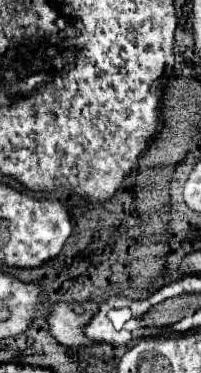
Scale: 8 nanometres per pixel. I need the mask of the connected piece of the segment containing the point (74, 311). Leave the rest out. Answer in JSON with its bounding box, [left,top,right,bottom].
[49,302,99,346]

